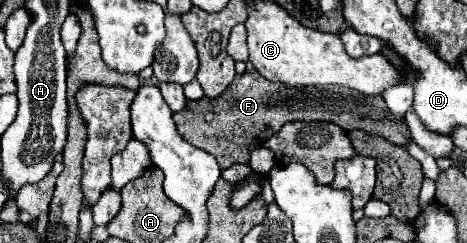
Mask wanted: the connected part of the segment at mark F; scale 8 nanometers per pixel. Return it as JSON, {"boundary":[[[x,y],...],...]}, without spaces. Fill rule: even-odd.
{"boundary":[[[257,71],[235,75],[233,83],[217,99],[203,97],[199,101],[189,101],[181,113],[173,115],[173,119],[179,133],[191,145],[211,153],[221,169],[243,161],[249,163],[249,147],[265,143],[265,139],[275,135],[289,121],[331,121],[343,131],[363,129],[371,135],[381,135],[395,145],[407,147],[411,143],[407,123],[397,123],[397,119],[389,115],[389,109],[381,97],[367,97],[347,87],[281,87],[279,83],[261,79]]]}

